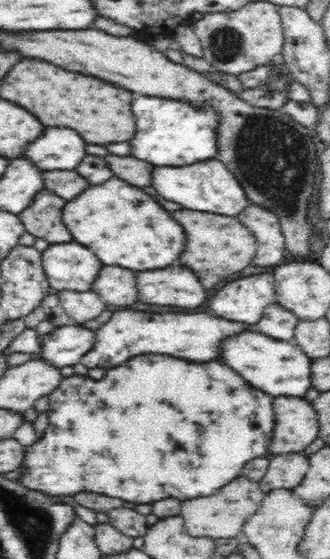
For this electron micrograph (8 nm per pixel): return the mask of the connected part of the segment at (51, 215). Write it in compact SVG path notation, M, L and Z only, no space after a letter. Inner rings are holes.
M50 191L36 192L36 199L17 216L24 229L37 239L46 239L50 244L72 242L68 229L60 219L60 209L66 201Z

